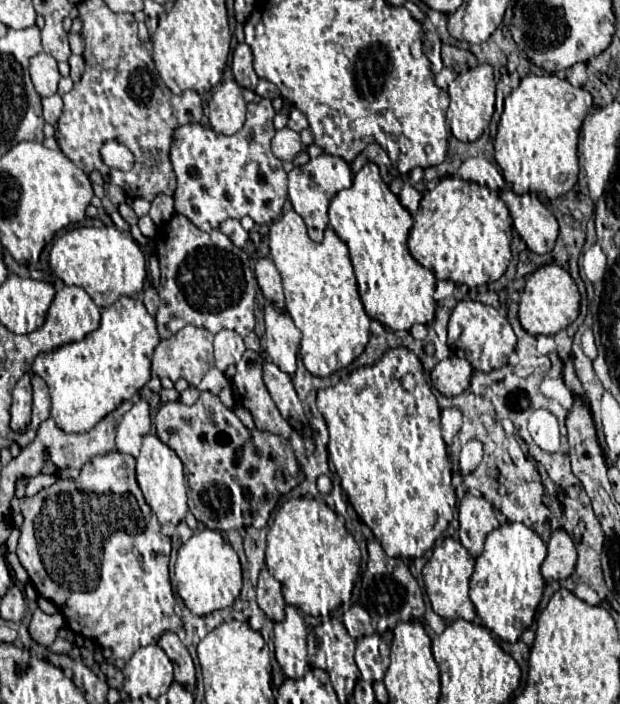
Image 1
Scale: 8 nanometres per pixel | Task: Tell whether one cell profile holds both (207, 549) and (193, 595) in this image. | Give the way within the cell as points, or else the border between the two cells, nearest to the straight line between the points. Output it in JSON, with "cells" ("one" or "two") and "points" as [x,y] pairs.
{"cells":"one","points":[[202,584]]}

